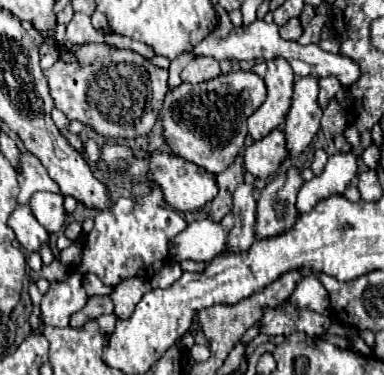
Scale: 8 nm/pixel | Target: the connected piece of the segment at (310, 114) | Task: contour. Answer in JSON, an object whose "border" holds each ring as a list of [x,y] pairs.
{"border":[[[300,77],[294,83],[292,107],[286,117],[284,137],[288,157],[300,157],[302,151],[310,145],[312,137],[320,131],[322,109],[318,107],[318,81],[314,77]]]}

